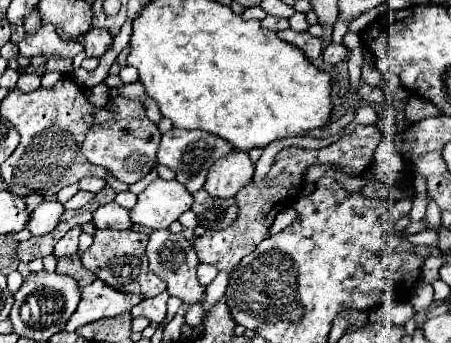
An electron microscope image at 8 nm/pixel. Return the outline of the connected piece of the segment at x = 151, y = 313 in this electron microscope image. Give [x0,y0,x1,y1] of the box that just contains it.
[131,291,169,323]

